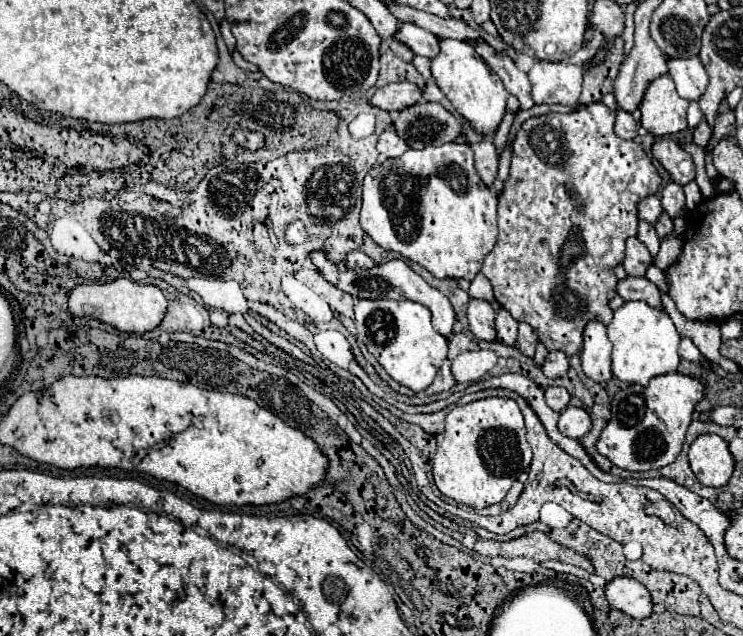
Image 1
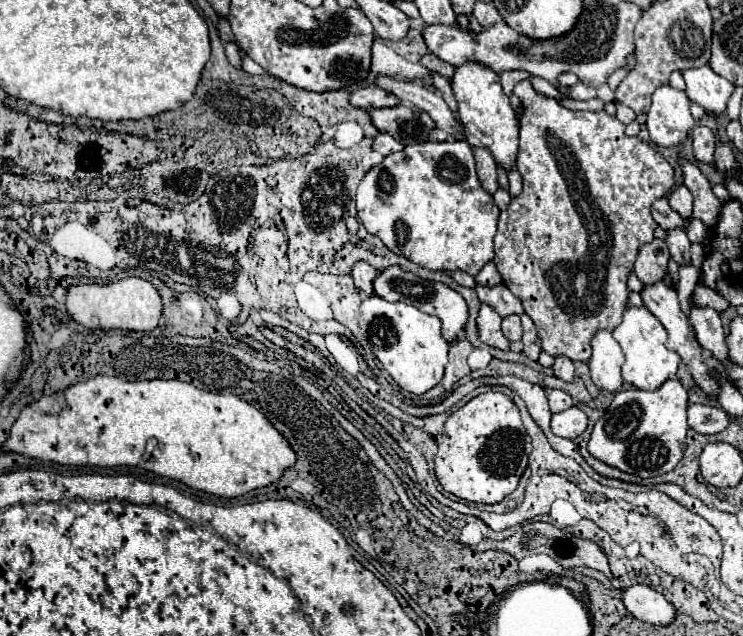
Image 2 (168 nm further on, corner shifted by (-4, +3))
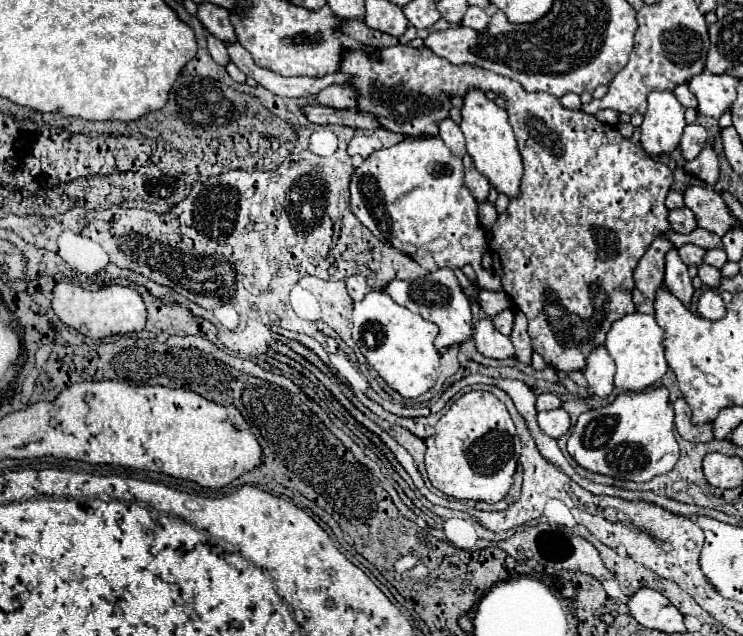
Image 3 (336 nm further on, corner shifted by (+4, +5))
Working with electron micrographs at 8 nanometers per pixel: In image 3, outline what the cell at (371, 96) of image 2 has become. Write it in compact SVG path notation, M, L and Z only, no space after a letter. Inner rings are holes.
M334 84L334 86L328 86L322 92L318 92L316 102L320 106L328 106L328 108L336 108L336 110L346 110L346 108L354 108L356 106L356 92L350 86Z

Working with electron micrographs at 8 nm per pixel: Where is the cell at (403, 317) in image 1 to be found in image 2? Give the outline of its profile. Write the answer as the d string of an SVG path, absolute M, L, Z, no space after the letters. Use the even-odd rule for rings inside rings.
M372 294L360 306L360 328L368 336L372 354L402 390L424 394L442 380L448 360L448 342L440 334L440 318L420 312L406 302L386 302Z

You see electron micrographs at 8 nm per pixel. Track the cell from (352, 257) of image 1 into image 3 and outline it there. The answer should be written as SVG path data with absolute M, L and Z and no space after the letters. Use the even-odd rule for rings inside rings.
M354 274L354 276L350 276L348 280L346 280L346 286L348 286L348 294L350 294L350 298L354 300L354 302L358 302L358 300L362 300L366 294L368 294L368 282L366 282L366 278L362 276L362 274Z

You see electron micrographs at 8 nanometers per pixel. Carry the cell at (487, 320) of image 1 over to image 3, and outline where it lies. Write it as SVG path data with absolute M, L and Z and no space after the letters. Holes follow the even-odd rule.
M488 318L476 322L476 326L474 326L474 342L476 342L476 350L480 354L484 354L486 358L504 360L504 358L514 356L514 346L512 346L510 338L500 334L494 328L492 320L488 320Z

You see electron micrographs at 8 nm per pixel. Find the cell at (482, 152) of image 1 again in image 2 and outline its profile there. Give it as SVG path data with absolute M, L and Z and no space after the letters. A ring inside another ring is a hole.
M474 148L474 156L476 156L476 172L478 172L478 178L480 178L480 184L484 186L484 190L494 194L498 190L494 156L486 148Z

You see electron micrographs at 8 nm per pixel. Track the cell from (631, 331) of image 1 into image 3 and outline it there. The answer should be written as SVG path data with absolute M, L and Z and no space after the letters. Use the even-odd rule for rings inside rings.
M634 312L614 322L612 330L606 336L604 346L612 356L612 360L616 362L616 388L628 392L642 392L654 386L668 370L662 342L664 342L664 330L656 324L654 316Z

